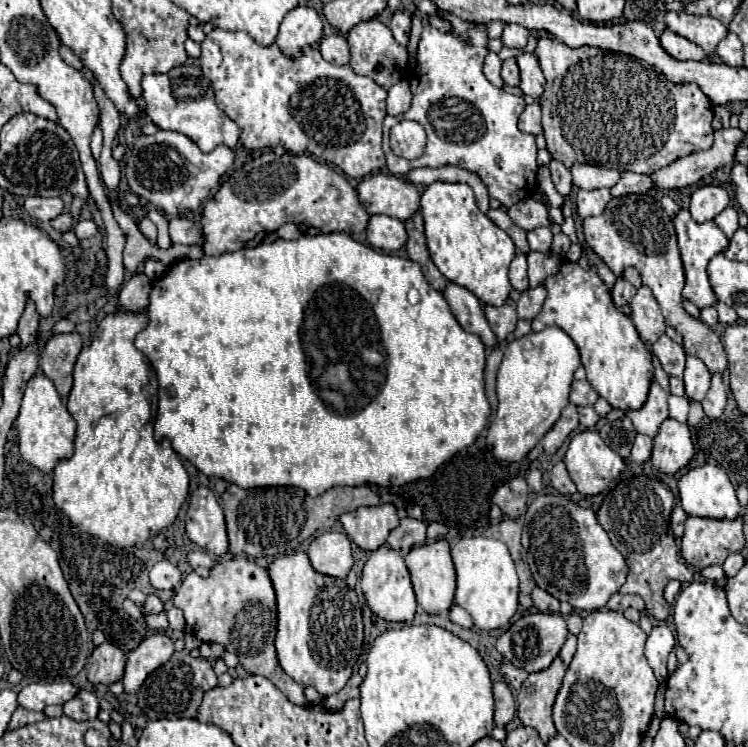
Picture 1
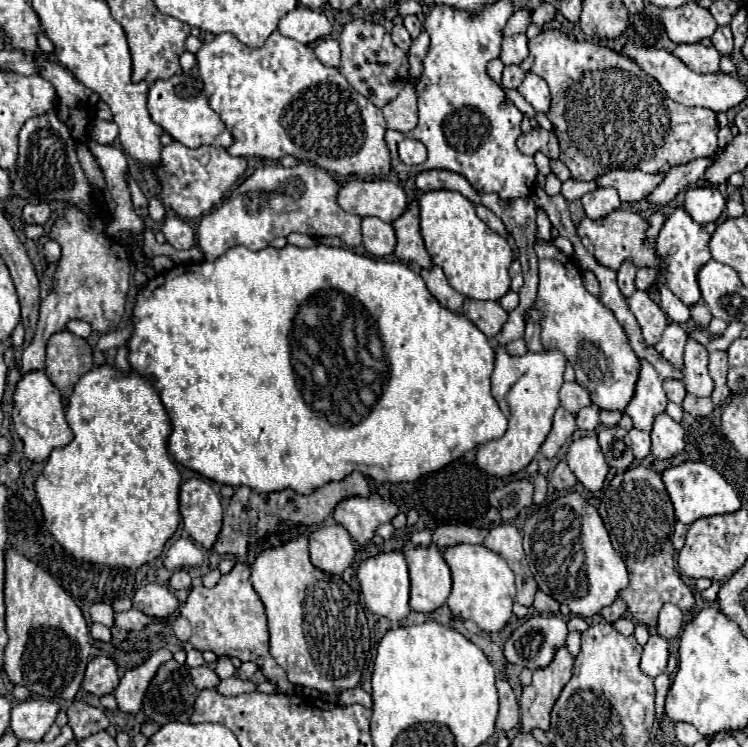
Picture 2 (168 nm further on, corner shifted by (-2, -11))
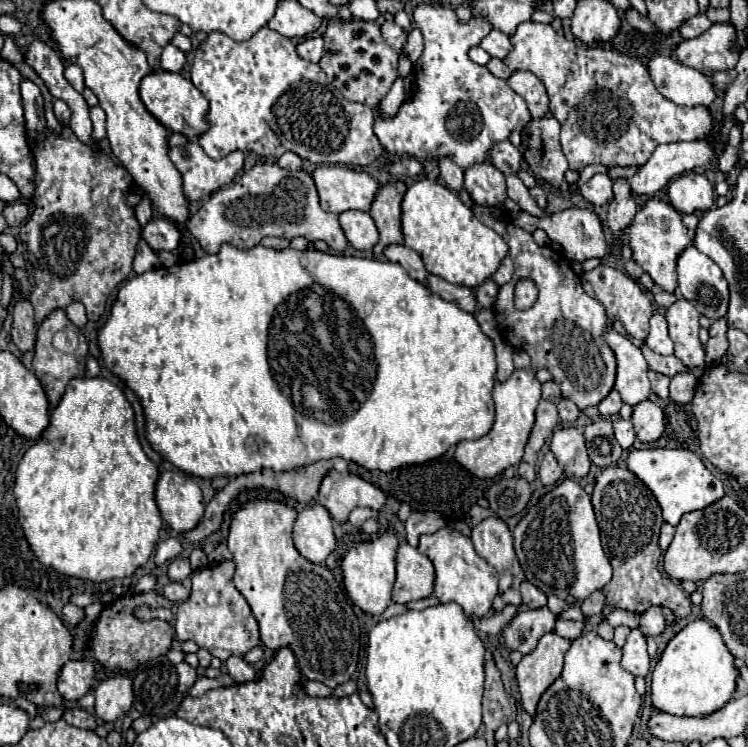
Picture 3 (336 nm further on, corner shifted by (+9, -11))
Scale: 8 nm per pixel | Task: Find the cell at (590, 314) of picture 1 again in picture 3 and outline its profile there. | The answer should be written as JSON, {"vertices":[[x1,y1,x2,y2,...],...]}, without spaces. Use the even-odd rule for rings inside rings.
{"vertices":[[475,213,481,223,495,229,509,245,509,255,515,263,513,279,499,287,495,299,495,319,501,335,517,349,523,349,531,357,531,369,549,369,553,381,561,387,563,397,571,399,581,411,599,405,615,385,615,355,603,339,607,327,605,307,589,297,571,263,551,247,541,247,533,241,531,233,517,227,511,215,493,217,493,213],[529,277,539,287,537,303,527,311,517,311,513,305,513,287,517,279]]}

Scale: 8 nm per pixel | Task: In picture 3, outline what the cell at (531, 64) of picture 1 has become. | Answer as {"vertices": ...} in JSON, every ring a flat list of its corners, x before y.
{"vertices":[[515,71,507,79,507,83,515,93,519,93,525,99,533,117,547,113,549,97,547,97,545,85,541,83,539,77,535,77,531,71]]}

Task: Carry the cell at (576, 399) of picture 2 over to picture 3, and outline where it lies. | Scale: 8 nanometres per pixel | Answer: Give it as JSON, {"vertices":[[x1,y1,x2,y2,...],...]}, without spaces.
{"vertices":[[547,381,547,383,541,385,541,397,543,397,543,399,549,399,549,401,553,401,553,403,559,403,559,401,563,399,561,389,559,389,557,383,553,383,553,381]]}

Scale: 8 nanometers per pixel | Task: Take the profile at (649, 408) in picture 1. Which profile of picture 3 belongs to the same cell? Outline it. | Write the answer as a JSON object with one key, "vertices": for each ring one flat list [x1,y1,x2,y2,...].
{"vertices":[[613,325,607,327,603,339,613,349,617,357,617,381,615,389,621,393,621,399,629,405,637,405,645,401,651,393,649,377,647,377,647,361,643,351,631,343,631,339,623,333,617,333]]}

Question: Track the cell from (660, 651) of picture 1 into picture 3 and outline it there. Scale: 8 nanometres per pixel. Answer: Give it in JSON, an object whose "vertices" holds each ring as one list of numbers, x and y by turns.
{"vertices":[[633,629,621,649,623,657,621,657,621,667,627,669,633,675,641,675,645,677,649,671,649,655,647,655,647,643,645,643,645,635,641,633,641,629]]}

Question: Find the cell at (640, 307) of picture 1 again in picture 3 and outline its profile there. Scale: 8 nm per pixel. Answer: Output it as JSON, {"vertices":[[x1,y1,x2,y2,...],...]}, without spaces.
{"vertices":[[599,265,593,271,583,273,581,283,583,283,583,289,585,289,587,295,591,295,591,297,595,297,603,303,609,321,619,321,625,327,625,331,635,339,645,339,647,337,653,307,651,307,647,291,635,279,631,279,627,273,623,273,615,267]]}

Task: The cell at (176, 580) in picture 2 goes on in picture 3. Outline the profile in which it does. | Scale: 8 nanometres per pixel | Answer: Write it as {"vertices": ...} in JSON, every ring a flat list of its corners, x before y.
{"vertices":[[177,557,177,559,173,559,171,561,171,565,169,565,169,577,173,579,173,581,183,581,187,575,191,575,191,563,189,563,189,559,185,559,185,557]]}

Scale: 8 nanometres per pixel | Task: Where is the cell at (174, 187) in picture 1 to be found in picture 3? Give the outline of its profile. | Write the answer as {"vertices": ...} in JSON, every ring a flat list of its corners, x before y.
{"vertices":[[199,143,171,147,169,157,183,175,183,191,189,201,199,201,231,183,245,163,243,151,233,151,227,157,215,161,205,155]]}

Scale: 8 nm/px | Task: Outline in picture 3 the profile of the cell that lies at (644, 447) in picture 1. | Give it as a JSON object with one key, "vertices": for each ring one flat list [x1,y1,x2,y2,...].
{"vertices":[[621,417,615,419,615,421,613,421,613,431,615,431,615,439,617,439,617,443,619,443,623,449,631,449,631,447,633,447,635,431,633,431,631,421,621,419]]}

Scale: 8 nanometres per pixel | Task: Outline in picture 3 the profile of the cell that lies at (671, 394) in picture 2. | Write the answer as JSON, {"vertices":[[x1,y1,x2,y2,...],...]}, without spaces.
{"vertices":[[649,371,649,381,651,381,653,393,657,393,661,399,669,397,669,377,655,373,655,371]]}

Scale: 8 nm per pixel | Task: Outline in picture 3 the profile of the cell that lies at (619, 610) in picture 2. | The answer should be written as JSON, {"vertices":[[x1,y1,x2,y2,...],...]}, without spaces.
{"vertices":[[593,591,581,605,581,611,585,617,593,617,593,615,601,615,605,607,605,595,603,591]]}

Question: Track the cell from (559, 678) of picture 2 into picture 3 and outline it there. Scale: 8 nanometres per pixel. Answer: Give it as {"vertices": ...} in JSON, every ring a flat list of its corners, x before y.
{"vertices":[[545,633,535,651,525,655,517,665,517,683,521,693,521,703,527,713,535,713,537,701,543,691,561,675,563,655,571,647,571,641,559,637,557,633]]}

